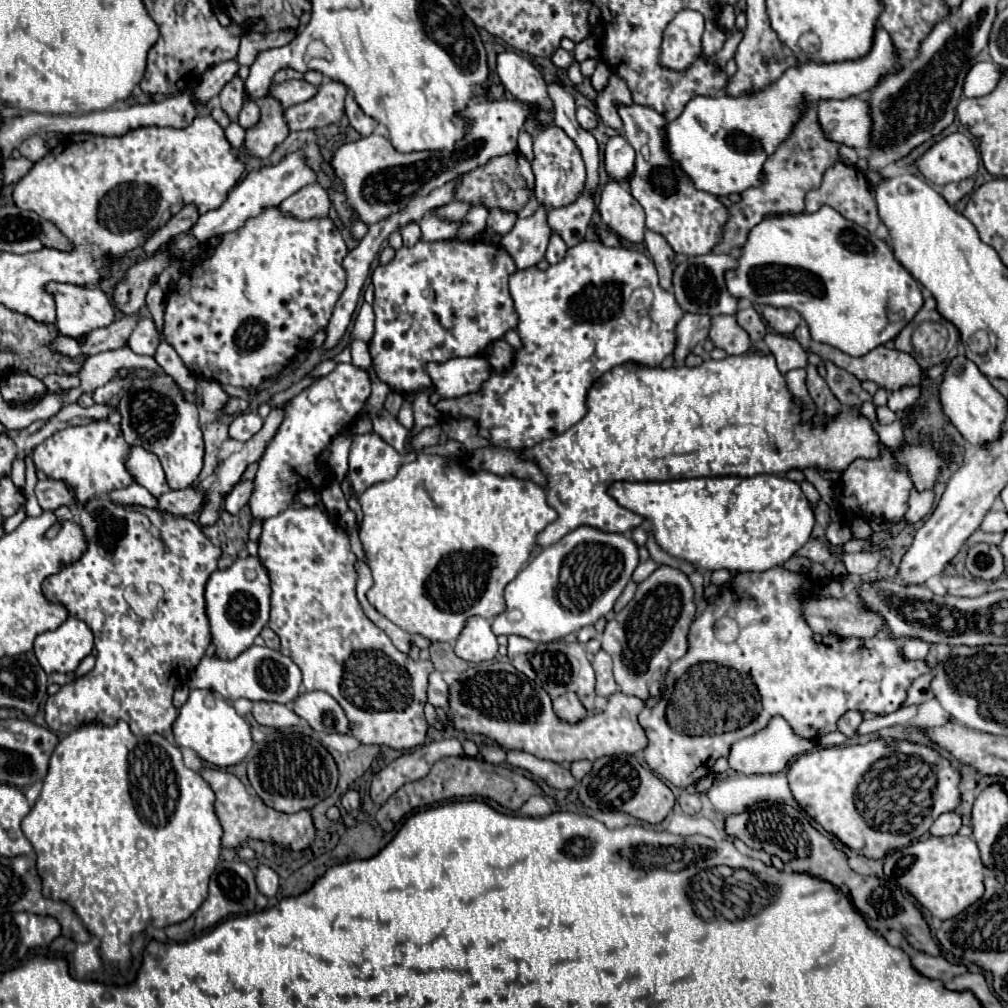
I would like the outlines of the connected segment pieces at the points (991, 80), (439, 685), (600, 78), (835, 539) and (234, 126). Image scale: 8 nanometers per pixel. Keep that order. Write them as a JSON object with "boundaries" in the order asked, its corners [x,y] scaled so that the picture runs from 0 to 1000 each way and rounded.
{"boundaries":[[[[971,61],[961,68],[961,72],[957,76],[955,94],[957,96],[975,96],[989,86],[991,76],[993,76],[993,72],[987,66],[987,63]]],[[[434,666],[426,670],[426,680],[424,680],[424,695],[430,701],[443,701],[443,678],[436,672]]],[[[599,61],[591,65],[588,74],[585,76],[588,87],[594,91],[602,84],[607,72],[606,67]]],[[[824,519],[820,525],[820,535],[824,541],[836,541],[844,535],[844,527],[834,519]]],[[[230,121],[223,128],[223,135],[230,147],[237,148],[240,146],[243,138],[243,129],[236,123],[236,121]]]]}

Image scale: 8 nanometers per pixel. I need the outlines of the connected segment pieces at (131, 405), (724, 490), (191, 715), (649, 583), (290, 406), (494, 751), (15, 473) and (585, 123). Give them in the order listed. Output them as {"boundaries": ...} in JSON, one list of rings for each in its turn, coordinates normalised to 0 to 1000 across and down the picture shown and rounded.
{"boundaries":[[[[150,372],[142,376],[132,376],[128,388],[118,398],[120,428],[128,441],[152,447],[166,471],[170,485],[184,485],[191,481],[201,463],[201,430],[197,424],[193,400],[186,398],[178,382],[166,372]]],[[[775,471],[749,473],[689,473],[672,477],[610,477],[602,489],[620,505],[636,511],[646,519],[646,529],[652,541],[664,551],[688,559],[699,566],[761,566],[779,559],[793,543],[805,535],[809,511],[797,491],[793,479]]],[[[191,684],[188,688],[188,693],[178,703],[178,709],[172,717],[172,729],[178,741],[193,743],[199,753],[215,761],[229,761],[239,757],[251,741],[247,717],[233,705],[227,695],[215,691],[207,684]]],[[[654,561],[640,576],[632,578],[628,594],[602,618],[596,630],[596,642],[608,654],[608,670],[614,684],[638,695],[652,689],[662,662],[682,646],[682,626],[688,614],[688,582],[676,564]]],[[[334,360],[332,366],[324,372],[324,376],[330,378],[330,382],[332,382],[334,396],[330,400],[320,398],[316,402],[309,402],[305,398],[305,390],[299,388],[281,404],[281,408],[283,408],[281,418],[279,418],[275,430],[271,432],[271,436],[265,439],[261,453],[257,455],[255,471],[251,475],[253,483],[251,483],[251,489],[247,495],[251,517],[263,517],[287,503],[297,505],[297,503],[301,503],[295,497],[295,489],[299,485],[318,487],[324,481],[324,473],[316,465],[314,455],[316,455],[318,447],[328,441],[332,432],[336,432],[338,426],[358,410],[358,406],[368,390],[364,368],[358,364],[352,364],[350,360]]],[[[483,739],[477,743],[477,749],[481,751],[481,755],[489,757],[489,759],[499,759],[501,757],[501,747],[497,741],[493,739]]],[[[13,459],[11,477],[19,485],[19,489],[23,489],[23,483],[25,483],[25,459]]],[[[572,106],[572,122],[574,122],[580,130],[586,130],[586,128],[592,126],[594,116],[592,116],[586,108],[582,108],[582,106]]]]}

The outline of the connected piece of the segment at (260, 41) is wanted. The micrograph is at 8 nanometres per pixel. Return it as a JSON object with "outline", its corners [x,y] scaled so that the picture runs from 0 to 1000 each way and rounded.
{"outline":[[[273,31],[273,33],[243,33],[239,37],[235,63],[237,64],[249,64],[253,61],[253,55],[259,49],[271,49],[281,47],[293,37],[293,31]]]}

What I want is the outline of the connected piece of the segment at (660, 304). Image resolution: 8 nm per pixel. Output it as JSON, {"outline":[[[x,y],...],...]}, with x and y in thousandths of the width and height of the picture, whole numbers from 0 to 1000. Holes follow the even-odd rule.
{"outline":[[[578,239],[566,245],[563,249],[563,261],[559,257],[559,261],[553,261],[541,269],[533,265],[511,269],[505,275],[505,289],[515,313],[513,328],[519,338],[519,344],[511,348],[507,364],[499,368],[487,366],[485,376],[479,378],[477,386],[471,390],[451,396],[438,396],[432,400],[438,416],[471,416],[475,424],[485,426],[487,439],[501,445],[529,443],[535,438],[547,436],[549,430],[557,432],[563,428],[563,424],[578,416],[582,410],[582,384],[586,384],[586,380],[606,364],[622,358],[652,364],[662,352],[666,352],[666,344],[670,344],[670,320],[678,314],[670,295],[654,285],[650,263],[640,251],[624,245],[602,245],[596,239]],[[636,285],[648,289],[648,299],[636,309],[636,318],[630,324],[620,314],[618,303],[626,297],[626,291]]]}

